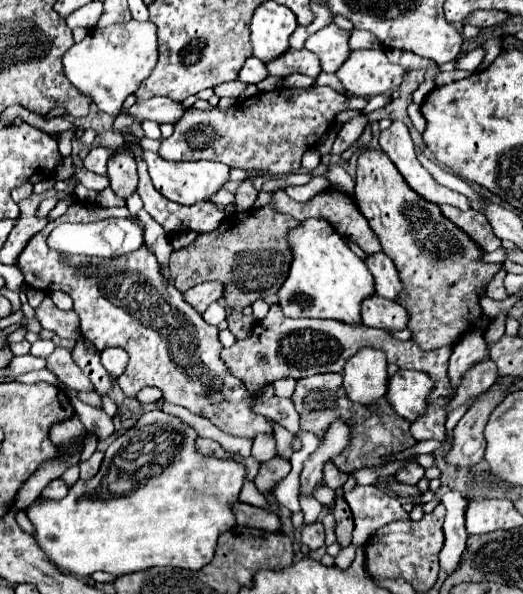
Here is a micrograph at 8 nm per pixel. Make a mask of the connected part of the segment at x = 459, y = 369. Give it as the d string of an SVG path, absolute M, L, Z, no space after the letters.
M472 329L472 333L466 333L454 347L452 347L452 357L448 365L448 379L450 379L450 389L456 395L456 389L462 383L462 377L468 369L472 369L478 361L490 359L486 341L482 337L482 329Z

